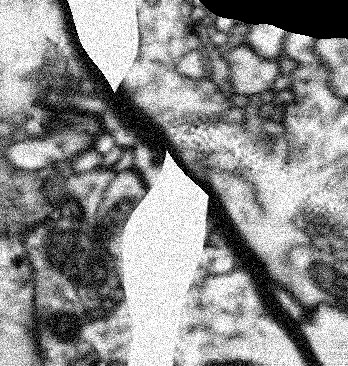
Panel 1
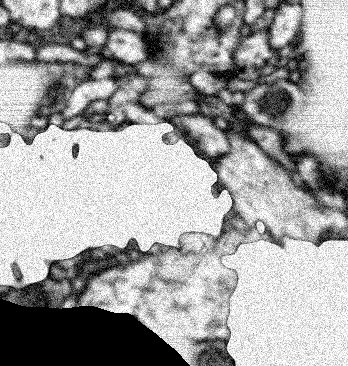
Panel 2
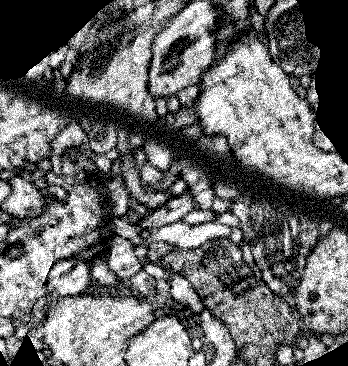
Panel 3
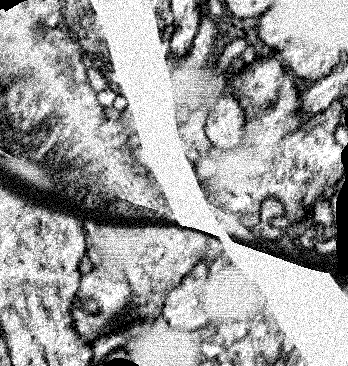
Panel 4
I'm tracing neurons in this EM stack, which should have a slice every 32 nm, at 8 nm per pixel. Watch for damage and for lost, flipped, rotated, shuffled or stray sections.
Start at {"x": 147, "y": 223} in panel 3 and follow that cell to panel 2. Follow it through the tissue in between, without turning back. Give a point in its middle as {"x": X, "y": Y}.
{"x": 131, "y": 86}

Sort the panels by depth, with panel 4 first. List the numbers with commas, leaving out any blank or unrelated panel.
4, 1, 2, 3

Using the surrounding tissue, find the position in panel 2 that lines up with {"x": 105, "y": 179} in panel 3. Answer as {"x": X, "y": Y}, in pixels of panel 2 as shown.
{"x": 224, "y": 78}

